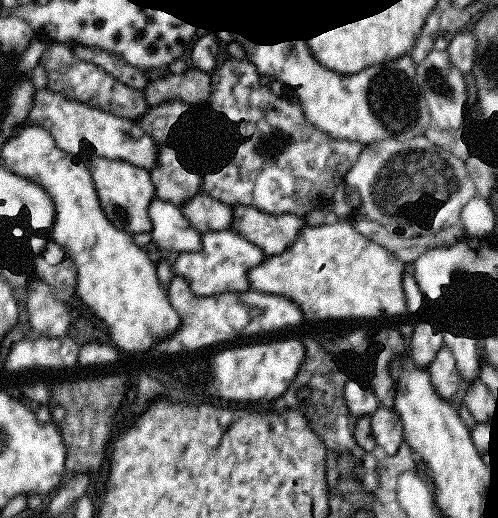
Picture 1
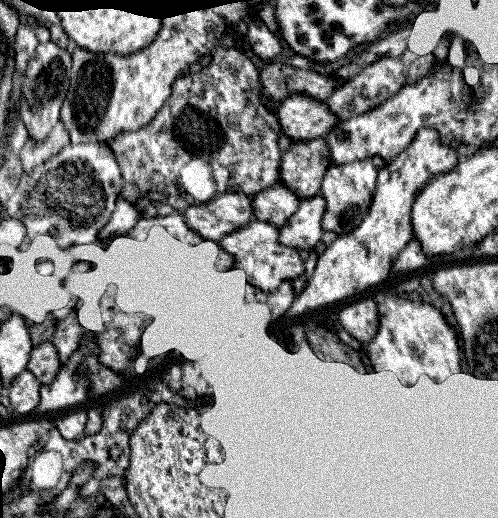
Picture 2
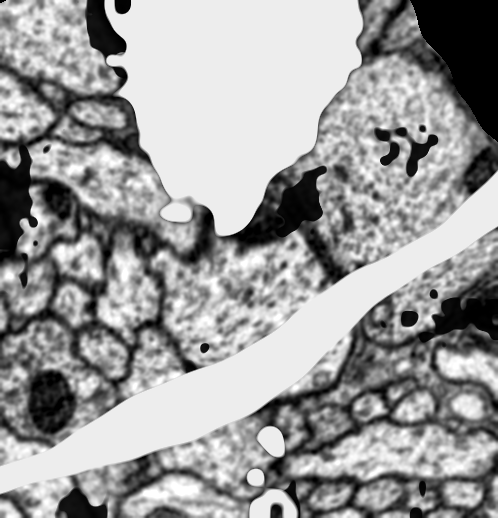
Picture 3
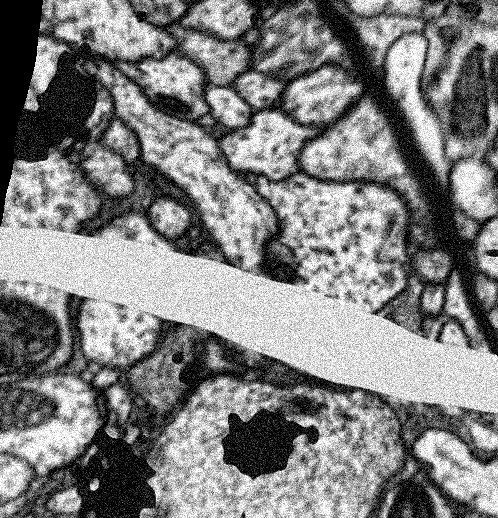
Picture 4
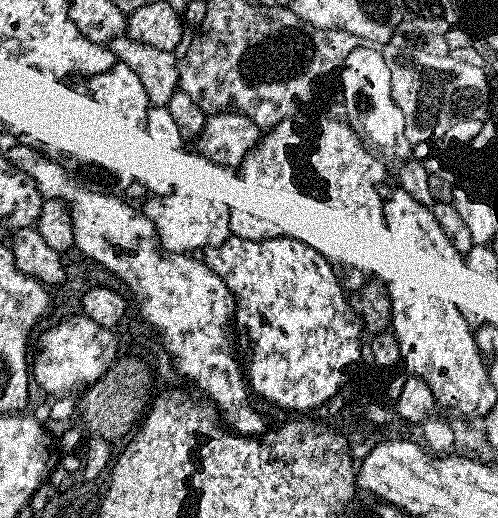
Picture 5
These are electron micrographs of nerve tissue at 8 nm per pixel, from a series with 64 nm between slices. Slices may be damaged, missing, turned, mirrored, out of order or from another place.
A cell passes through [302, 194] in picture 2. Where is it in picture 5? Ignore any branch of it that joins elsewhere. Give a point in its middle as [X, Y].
[159, 72]

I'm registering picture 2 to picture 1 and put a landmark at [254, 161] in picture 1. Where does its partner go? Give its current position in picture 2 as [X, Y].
[215, 149]

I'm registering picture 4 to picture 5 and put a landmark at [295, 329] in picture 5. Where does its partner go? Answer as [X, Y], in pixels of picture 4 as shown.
[349, 256]

